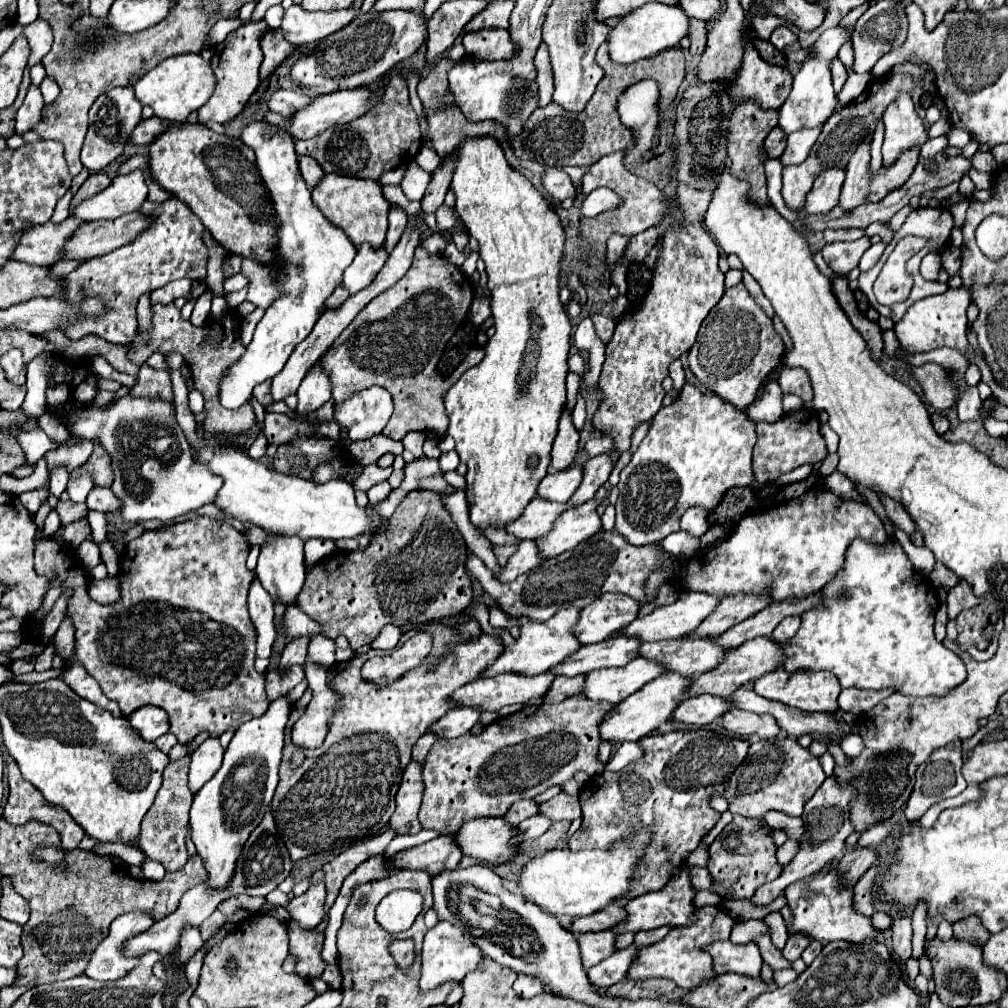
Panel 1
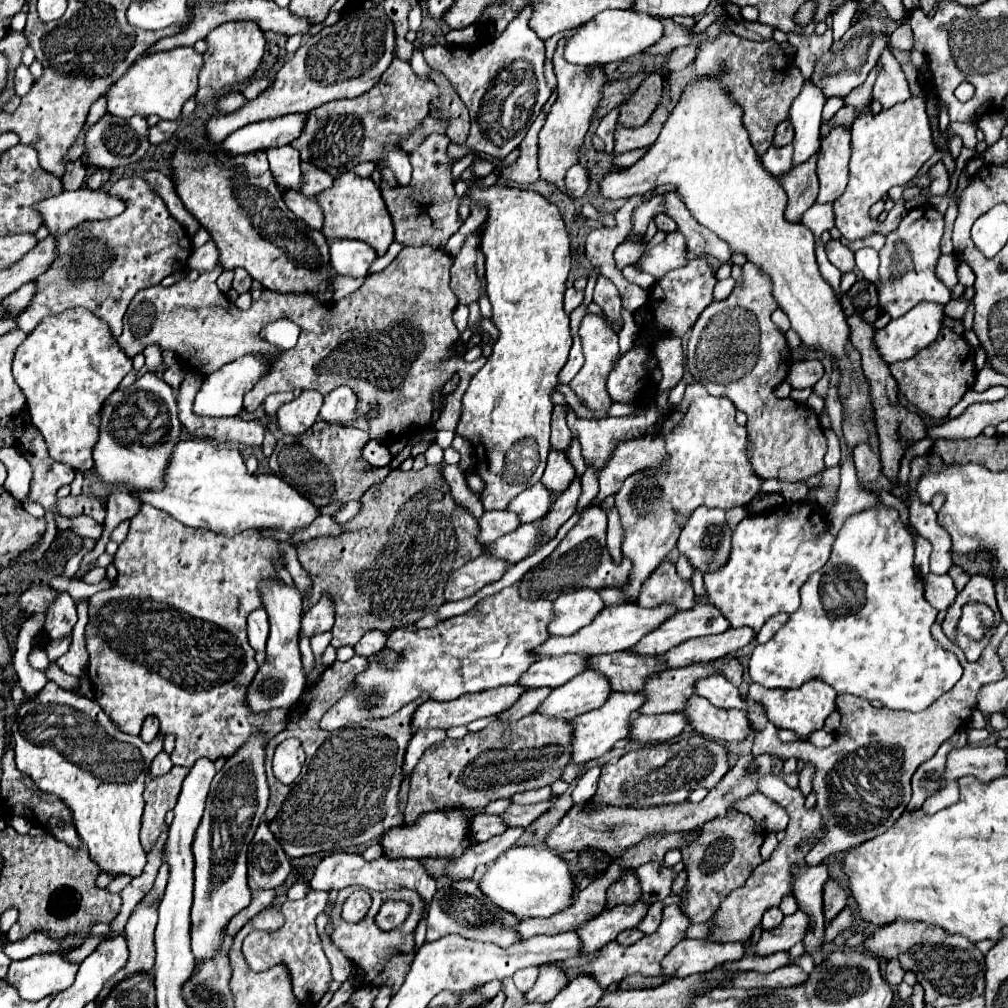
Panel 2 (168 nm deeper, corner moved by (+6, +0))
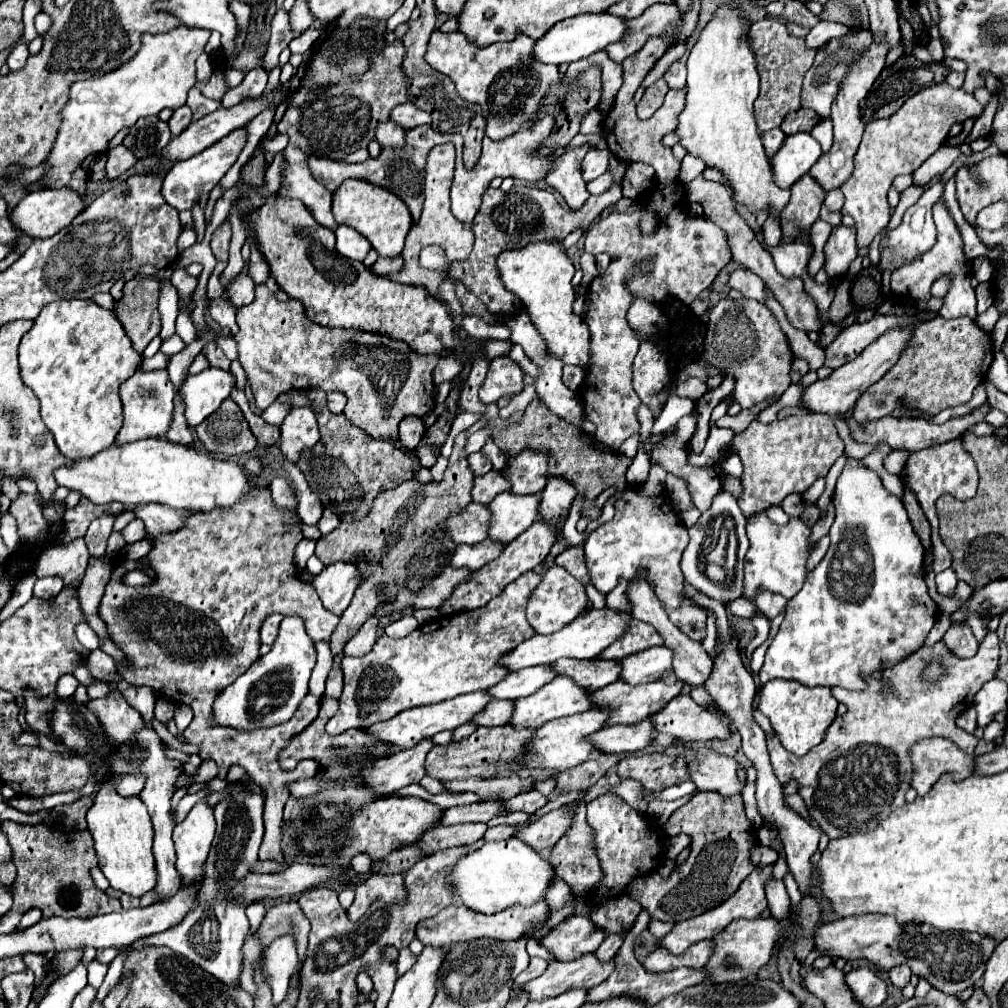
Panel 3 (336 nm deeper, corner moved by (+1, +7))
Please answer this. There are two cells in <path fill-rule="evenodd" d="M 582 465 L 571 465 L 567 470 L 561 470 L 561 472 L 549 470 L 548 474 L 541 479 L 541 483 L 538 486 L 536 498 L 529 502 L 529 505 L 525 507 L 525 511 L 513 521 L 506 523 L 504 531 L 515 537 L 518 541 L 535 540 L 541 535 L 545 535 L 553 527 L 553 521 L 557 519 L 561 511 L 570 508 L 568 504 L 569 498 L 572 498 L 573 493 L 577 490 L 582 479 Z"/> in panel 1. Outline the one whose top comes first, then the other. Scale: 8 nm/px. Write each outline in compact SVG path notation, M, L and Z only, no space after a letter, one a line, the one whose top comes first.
M571 465L569 469L561 472L549 470L541 479L536 497L548 502L568 503L581 484L582 471L582 465Z
M536 497L517 518L506 523L504 531L518 541L535 540L549 532L553 521L567 508L570 508L568 503L548 502Z

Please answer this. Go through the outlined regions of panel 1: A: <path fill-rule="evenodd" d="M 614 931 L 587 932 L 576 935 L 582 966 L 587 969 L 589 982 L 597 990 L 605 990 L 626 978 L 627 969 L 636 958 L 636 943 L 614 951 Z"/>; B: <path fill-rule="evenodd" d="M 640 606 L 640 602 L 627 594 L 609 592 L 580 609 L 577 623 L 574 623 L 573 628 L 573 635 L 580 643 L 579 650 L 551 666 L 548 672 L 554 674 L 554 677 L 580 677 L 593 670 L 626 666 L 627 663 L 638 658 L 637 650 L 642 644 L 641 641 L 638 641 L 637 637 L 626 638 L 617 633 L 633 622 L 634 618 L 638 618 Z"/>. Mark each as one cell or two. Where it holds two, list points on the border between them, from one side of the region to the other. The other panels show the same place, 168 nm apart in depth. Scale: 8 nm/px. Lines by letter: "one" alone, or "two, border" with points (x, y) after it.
A: two, border (613, 950), (607, 957), (587, 969)
B: two, border (617, 634), (595, 643), (580, 645)

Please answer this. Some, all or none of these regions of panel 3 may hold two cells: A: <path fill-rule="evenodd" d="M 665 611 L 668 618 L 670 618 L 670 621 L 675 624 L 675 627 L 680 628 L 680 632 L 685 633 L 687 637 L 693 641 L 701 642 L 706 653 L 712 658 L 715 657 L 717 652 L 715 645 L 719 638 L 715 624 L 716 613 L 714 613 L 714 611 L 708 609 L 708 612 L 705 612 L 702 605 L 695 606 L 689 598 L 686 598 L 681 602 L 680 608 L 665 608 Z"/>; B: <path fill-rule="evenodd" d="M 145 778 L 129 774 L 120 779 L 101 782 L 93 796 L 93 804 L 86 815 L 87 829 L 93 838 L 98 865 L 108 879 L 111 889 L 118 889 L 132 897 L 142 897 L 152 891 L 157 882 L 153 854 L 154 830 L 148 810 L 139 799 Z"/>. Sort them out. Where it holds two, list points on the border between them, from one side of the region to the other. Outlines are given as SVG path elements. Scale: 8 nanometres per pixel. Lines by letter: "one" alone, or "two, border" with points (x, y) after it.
A: two, border (706, 612), (705, 636), (701, 642)
B: two, border (117, 780), (115, 788), (123, 796), (136, 796)

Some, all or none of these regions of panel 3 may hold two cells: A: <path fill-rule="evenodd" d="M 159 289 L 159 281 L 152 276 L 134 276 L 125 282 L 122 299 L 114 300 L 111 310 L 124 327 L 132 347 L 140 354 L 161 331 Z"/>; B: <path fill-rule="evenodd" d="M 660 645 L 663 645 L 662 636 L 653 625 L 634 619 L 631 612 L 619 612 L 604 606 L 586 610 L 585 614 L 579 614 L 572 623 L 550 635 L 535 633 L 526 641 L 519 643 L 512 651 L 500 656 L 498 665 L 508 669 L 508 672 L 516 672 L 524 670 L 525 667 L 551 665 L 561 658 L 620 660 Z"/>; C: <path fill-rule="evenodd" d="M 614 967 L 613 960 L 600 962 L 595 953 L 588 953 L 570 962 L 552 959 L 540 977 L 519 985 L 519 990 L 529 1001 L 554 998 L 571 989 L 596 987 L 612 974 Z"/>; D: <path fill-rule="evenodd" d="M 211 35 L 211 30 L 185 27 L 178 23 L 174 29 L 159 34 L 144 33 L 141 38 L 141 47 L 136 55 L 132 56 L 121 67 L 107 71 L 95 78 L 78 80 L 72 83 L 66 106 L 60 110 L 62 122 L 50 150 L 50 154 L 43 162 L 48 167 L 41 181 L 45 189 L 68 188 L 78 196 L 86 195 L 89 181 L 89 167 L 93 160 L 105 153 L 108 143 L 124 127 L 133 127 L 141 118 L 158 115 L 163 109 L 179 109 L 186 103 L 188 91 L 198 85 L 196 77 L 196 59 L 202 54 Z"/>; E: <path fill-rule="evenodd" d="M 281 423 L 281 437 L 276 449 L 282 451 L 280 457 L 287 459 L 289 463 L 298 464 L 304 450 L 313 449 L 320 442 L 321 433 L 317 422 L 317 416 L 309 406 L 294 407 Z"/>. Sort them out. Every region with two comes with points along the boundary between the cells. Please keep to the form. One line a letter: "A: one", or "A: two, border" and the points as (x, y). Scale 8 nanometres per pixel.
A: one
B: two, border (632, 617), (626, 629), (592, 658)
C: one
D: one
E: one

